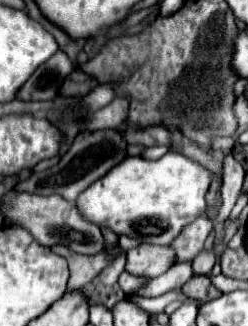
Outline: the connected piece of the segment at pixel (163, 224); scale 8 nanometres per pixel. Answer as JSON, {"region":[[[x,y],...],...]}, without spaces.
{"region":[[[167,152],[159,160],[145,158],[127,158],[125,162],[111,168],[101,180],[93,182],[81,196],[77,198],[77,210],[93,224],[111,228],[117,236],[125,234],[139,242],[167,246],[189,222],[193,222],[201,212],[205,212],[205,192],[211,184],[211,172],[201,164],[189,160],[179,152]]]}

